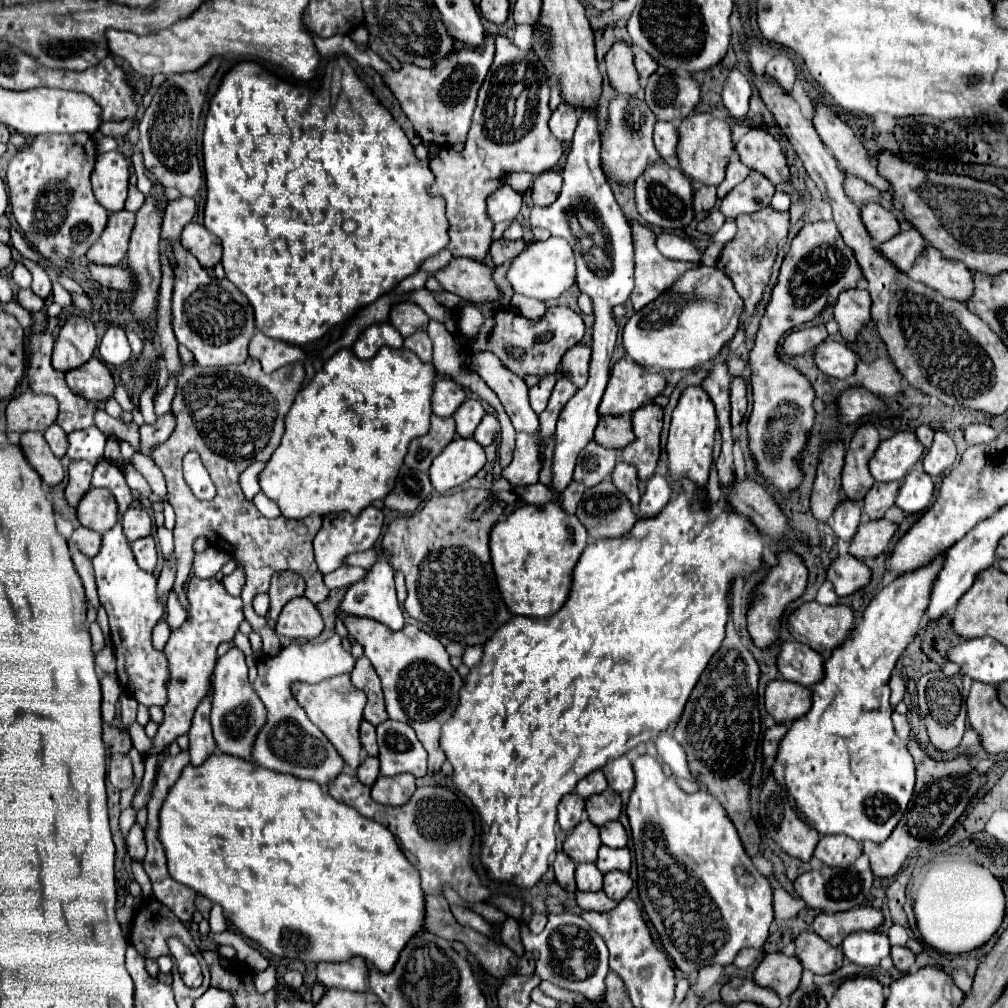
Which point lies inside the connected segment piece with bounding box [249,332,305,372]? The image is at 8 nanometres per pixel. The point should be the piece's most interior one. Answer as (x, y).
(272, 354)

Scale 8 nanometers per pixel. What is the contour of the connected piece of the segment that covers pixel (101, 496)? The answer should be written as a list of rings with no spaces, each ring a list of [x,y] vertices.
[[[91,488],[83,500],[79,500],[77,520],[81,526],[99,534],[111,530],[117,524],[117,502],[107,488]]]

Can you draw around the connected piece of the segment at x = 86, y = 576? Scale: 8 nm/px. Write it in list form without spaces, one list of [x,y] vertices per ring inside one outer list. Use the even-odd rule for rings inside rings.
[[[73,552],[71,554],[73,558],[73,564],[75,564],[75,570],[83,582],[83,588],[85,588],[85,596],[87,596],[87,604],[89,608],[95,608],[99,610],[99,598],[97,598],[97,586],[95,586],[95,578],[93,578],[93,566],[91,566],[91,560],[81,554],[81,552]]]

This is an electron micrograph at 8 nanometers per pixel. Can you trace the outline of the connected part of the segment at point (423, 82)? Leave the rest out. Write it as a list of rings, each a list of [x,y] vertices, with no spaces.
[[[489,36],[487,42],[477,48],[455,50],[451,56],[435,62],[431,70],[419,68],[415,64],[403,64],[401,70],[395,72],[373,50],[361,52],[361,54],[365,54],[365,58],[361,58],[357,64],[361,68],[371,66],[383,76],[385,84],[393,90],[393,94],[401,102],[403,112],[413,122],[417,136],[425,144],[437,144],[437,146],[453,146],[457,142],[465,144],[467,132],[471,126],[471,116],[475,110],[477,92],[493,62],[493,36]]]

